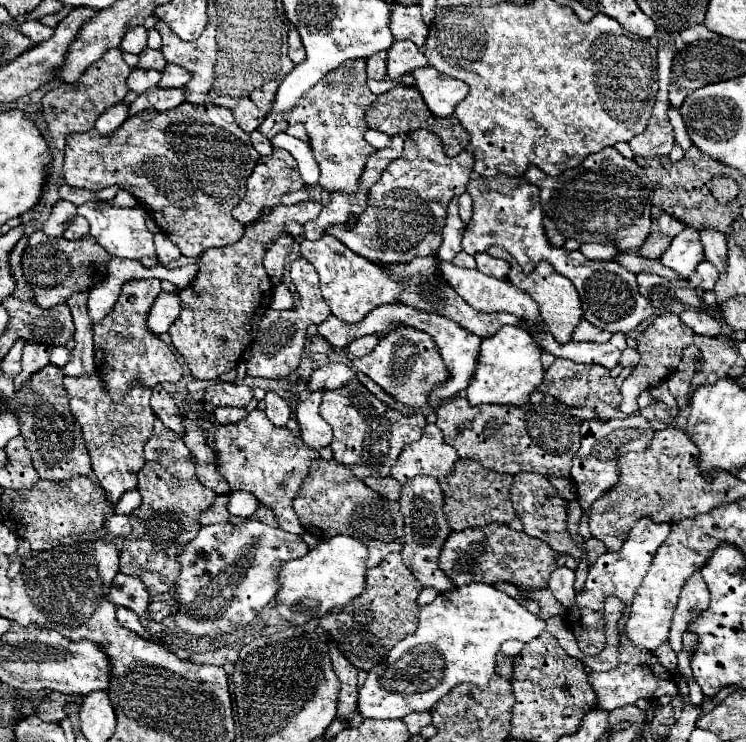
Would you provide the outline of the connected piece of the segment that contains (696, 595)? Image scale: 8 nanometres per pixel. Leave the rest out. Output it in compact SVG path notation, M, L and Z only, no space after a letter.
M697 570L685 584L675 616L673 616L673 624L669 630L669 644L675 652L681 652L681 636L687 630L687 626L709 608L709 590L707 584L701 576L701 572Z

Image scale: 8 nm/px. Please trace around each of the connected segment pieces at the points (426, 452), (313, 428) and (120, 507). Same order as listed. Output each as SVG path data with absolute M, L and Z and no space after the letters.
M427 424L423 436L403 448L403 454L399 454L395 466L391 468L391 476L401 484L421 474L441 478L451 474L451 466L457 458L455 450L443 442L439 428L435 424Z
M321 390L311 392L307 400L299 402L297 408L297 422L301 428L301 438L309 448L323 448L331 444L331 426L319 418L319 404L321 404Z
M131 490L131 492L125 492L123 498L113 506L113 512L121 512L121 514L131 514L135 508L139 508L141 504L141 494L137 490Z

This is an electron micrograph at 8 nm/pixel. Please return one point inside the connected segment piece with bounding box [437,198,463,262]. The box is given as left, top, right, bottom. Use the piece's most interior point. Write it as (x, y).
(453, 230)

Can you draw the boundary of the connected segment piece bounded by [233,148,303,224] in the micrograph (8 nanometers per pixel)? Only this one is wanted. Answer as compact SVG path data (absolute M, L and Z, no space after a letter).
M273 148L273 154L269 156L261 156L259 162L255 164L251 176L247 178L247 194L245 198L233 208L233 216L241 222L241 224L249 224L255 220L255 216L261 212L261 208L265 206L279 206L281 204L281 196L287 192L297 192L303 188L303 178L295 166L295 158L291 158L291 154L283 148Z

